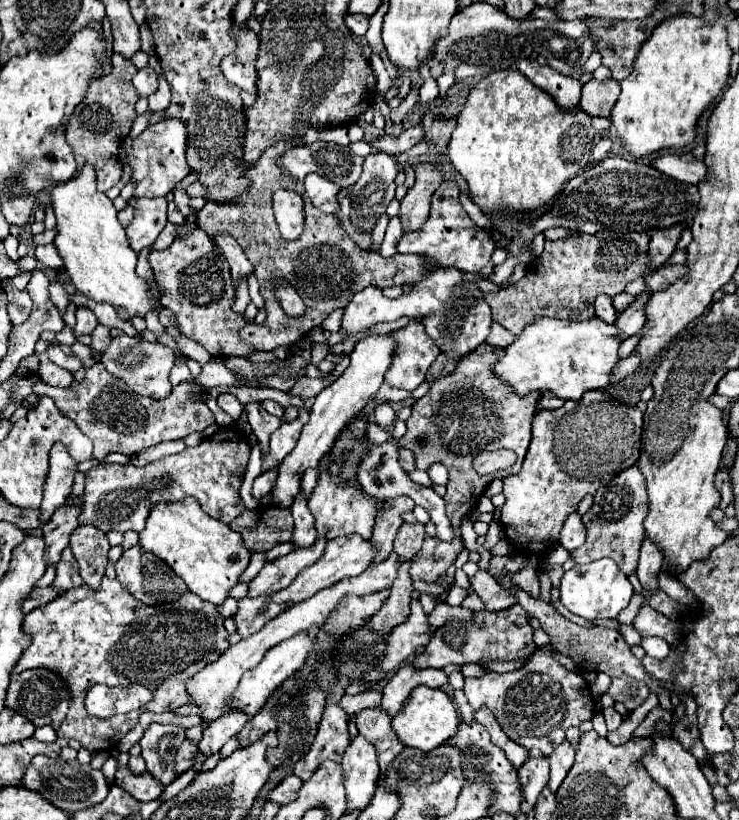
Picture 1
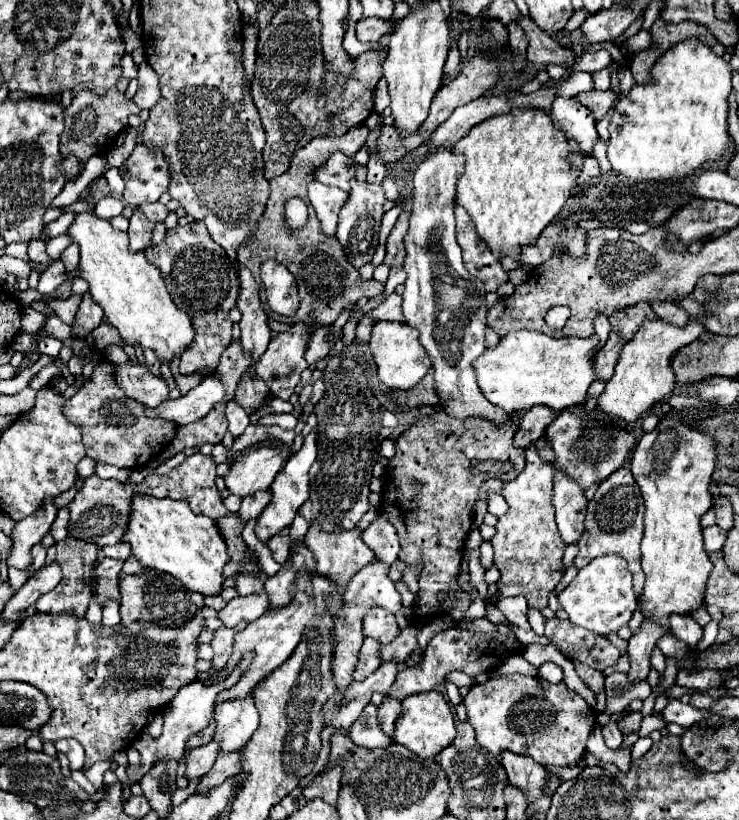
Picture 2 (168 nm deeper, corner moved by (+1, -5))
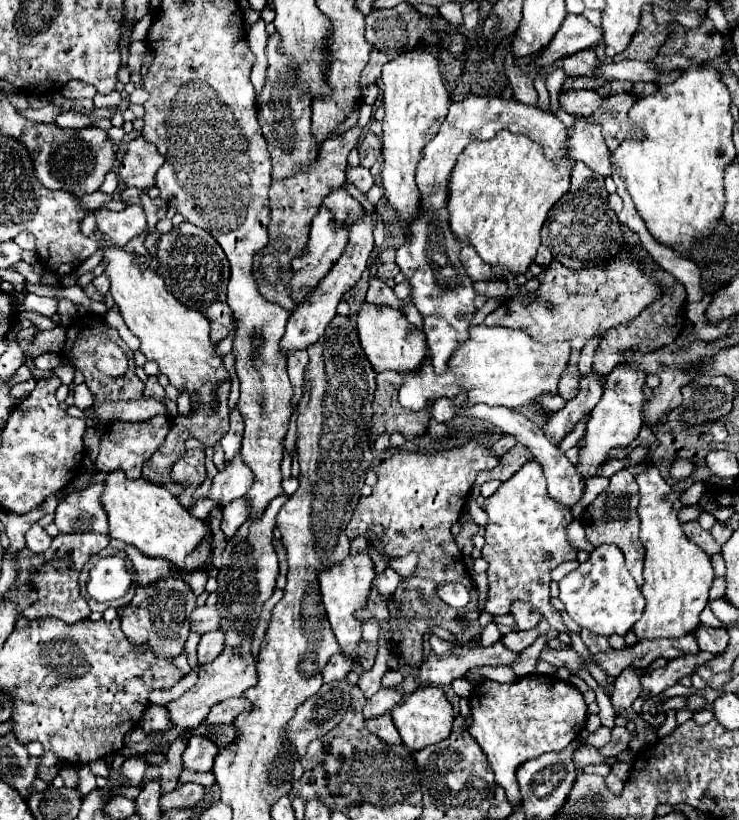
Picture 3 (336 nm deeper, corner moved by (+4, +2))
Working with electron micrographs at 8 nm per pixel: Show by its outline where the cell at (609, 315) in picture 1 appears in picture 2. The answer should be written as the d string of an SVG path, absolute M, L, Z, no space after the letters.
M596 316L596 320L594 320L594 330L596 330L598 338L600 338L600 346L604 346L606 340L608 340L608 332L610 332L610 322L608 322L608 318L606 318L606 316Z

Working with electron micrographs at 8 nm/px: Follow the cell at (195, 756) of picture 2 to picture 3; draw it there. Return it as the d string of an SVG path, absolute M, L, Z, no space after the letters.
M173 741L169 747L169 753L165 753L165 763L163 765L149 765L149 773L145 775L145 781L141 783L141 787L149 781L157 781L161 783L161 793L169 793L177 787L177 779L179 773L183 771L181 765L181 755L185 751L185 743L183 741Z

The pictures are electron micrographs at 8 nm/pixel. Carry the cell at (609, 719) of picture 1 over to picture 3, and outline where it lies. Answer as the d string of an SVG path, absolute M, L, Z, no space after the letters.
M599 727L597 731L593 731L587 739L583 739L583 745L589 745L589 747L595 747L595 749L601 749L603 745L607 745L611 739L611 729L609 727Z

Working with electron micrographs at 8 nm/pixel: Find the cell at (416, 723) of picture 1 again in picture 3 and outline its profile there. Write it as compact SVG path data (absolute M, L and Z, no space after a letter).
M427 685L427 687L417 689L417 693L405 697L401 701L401 705L397 705L397 709L391 711L391 717L403 739L403 745L409 747L411 751L419 751L419 749L425 749L433 743L439 743L449 737L451 723L453 723L453 707L447 701L441 687Z

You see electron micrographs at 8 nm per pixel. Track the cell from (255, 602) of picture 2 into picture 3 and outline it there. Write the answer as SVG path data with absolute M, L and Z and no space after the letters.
M203 605L203 607L197 607L197 609L193 611L191 631L203 635L203 633L207 633L207 631L215 631L215 629L219 627L219 623L221 623L221 619L219 619L219 609L217 609L215 605L211 605L211 607Z

